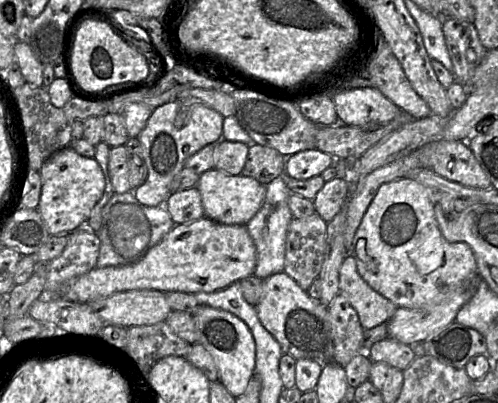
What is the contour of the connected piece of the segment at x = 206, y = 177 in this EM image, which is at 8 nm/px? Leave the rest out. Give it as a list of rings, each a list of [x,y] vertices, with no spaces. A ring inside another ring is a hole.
[[[210,169],[199,176],[196,185],[205,217],[226,225],[246,225],[263,205],[266,186],[251,177],[229,175],[217,169]]]

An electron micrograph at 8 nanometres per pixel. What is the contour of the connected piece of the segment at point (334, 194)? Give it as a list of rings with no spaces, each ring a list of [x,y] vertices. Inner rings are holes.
[[[336,177],[325,182],[323,187],[312,200],[315,211],[326,222],[345,206],[349,199],[350,184],[342,177]]]

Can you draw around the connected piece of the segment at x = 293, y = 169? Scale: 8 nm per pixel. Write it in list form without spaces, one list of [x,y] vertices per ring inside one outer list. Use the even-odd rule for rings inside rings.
[[[317,149],[297,152],[286,158],[284,172],[297,180],[305,180],[321,173],[335,163],[335,158]]]

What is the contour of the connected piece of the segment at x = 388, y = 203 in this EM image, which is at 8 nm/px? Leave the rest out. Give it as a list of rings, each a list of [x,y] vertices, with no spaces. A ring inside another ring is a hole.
[[[400,178],[388,183],[384,183],[379,187],[375,197],[367,208],[362,218],[362,221],[354,235],[349,255],[354,256],[359,275],[367,282],[367,284],[372,289],[390,300],[399,308],[425,309],[429,307],[434,307],[445,298],[445,293],[448,291],[448,286],[457,285],[469,275],[478,274],[475,256],[471,247],[465,242],[450,243],[441,234],[438,223],[435,219],[435,204],[436,203],[431,200],[428,194],[428,190],[423,185],[411,178]]]

